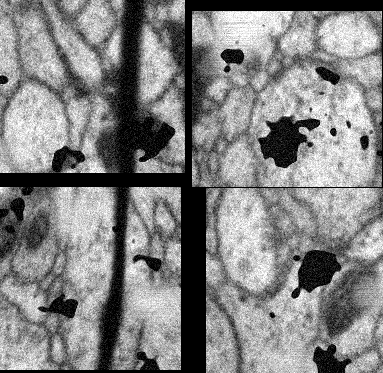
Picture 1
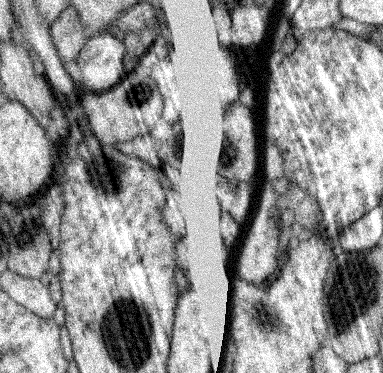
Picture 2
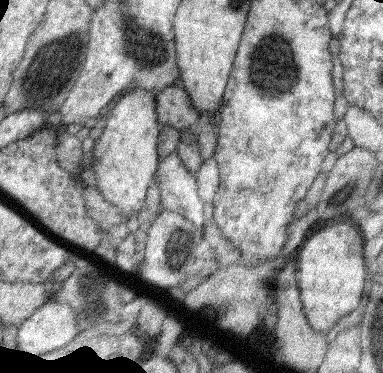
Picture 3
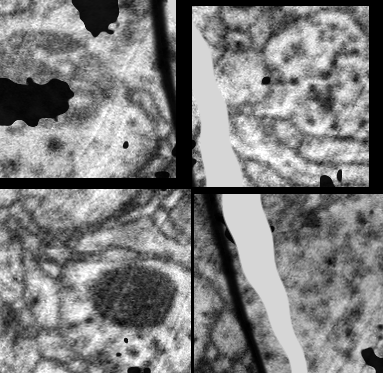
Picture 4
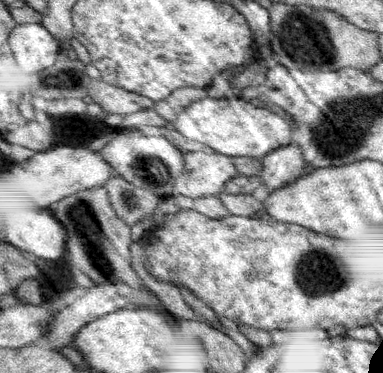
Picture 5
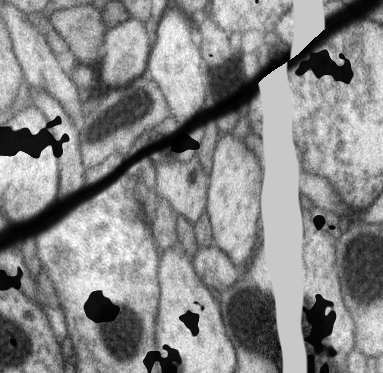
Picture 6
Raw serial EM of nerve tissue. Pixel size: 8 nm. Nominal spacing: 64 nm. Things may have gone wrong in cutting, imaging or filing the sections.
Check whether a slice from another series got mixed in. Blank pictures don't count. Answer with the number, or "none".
4

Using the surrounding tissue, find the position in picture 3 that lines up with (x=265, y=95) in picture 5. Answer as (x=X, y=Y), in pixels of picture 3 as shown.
(x=90, y=121)

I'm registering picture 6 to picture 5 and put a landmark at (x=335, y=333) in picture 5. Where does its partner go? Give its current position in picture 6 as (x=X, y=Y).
(x=63, y=356)

